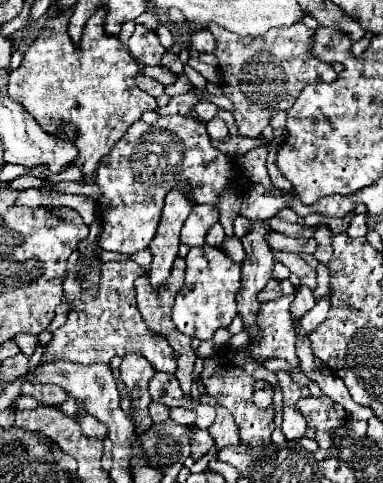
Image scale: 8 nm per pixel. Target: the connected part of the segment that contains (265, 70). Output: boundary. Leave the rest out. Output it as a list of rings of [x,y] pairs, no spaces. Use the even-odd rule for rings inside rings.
[[[211,23],[209,31],[215,37],[215,51],[213,53],[219,59],[219,69],[221,69],[221,77],[223,77],[221,89],[223,89],[223,95],[233,103],[231,113],[235,117],[235,125],[237,125],[241,137],[251,137],[251,139],[261,137],[261,131],[265,125],[269,125],[271,115],[277,111],[289,111],[305,85],[315,83],[315,81],[331,83],[337,79],[337,71],[333,69],[333,65],[317,59],[311,53],[313,31],[309,27],[305,27],[303,23],[297,23],[293,27],[271,29],[259,37],[241,37],[237,33],[225,31],[223,27],[217,27],[217,23]]]

